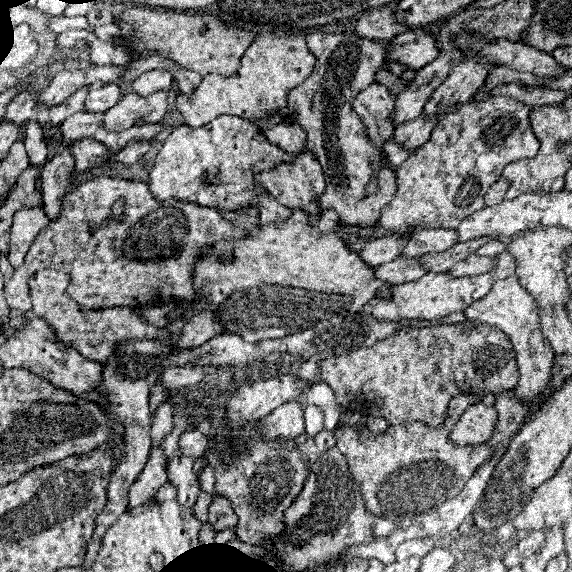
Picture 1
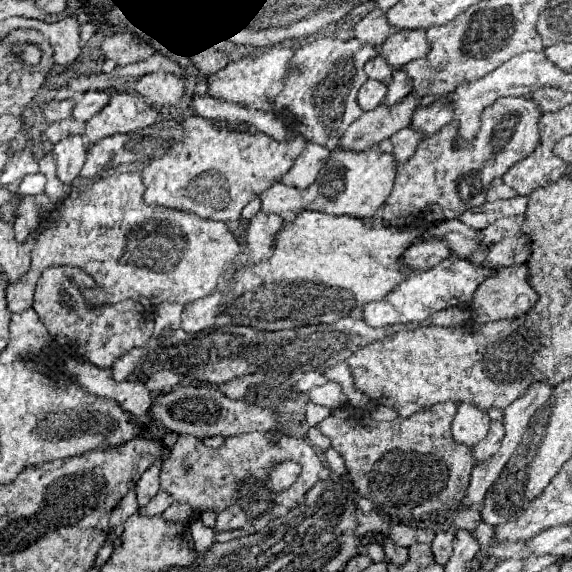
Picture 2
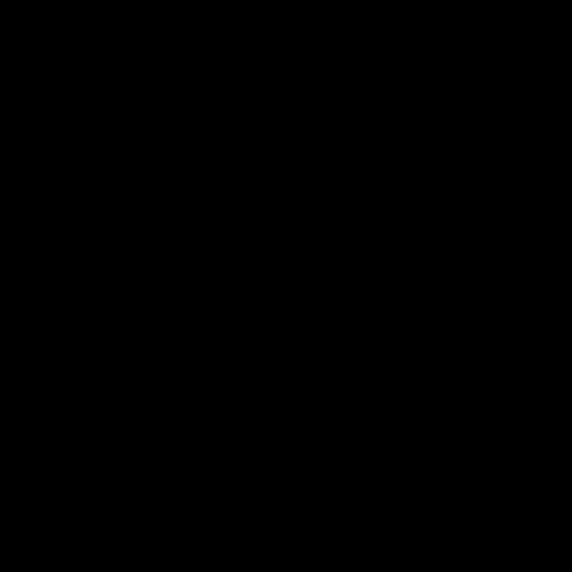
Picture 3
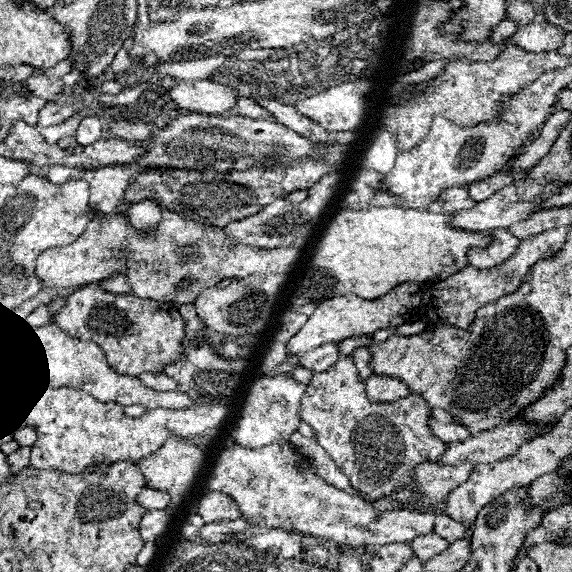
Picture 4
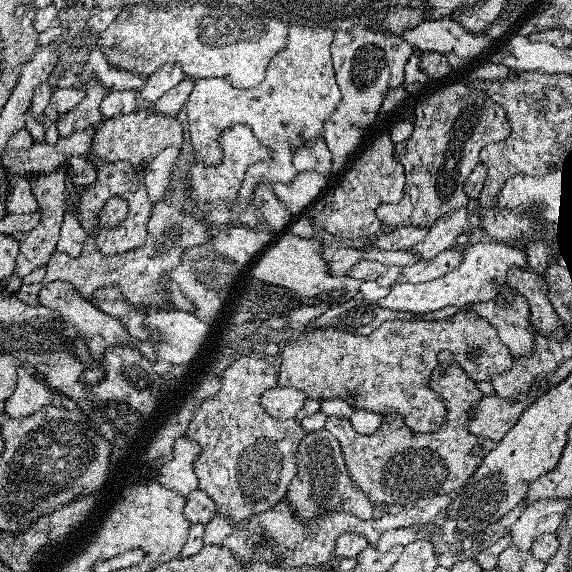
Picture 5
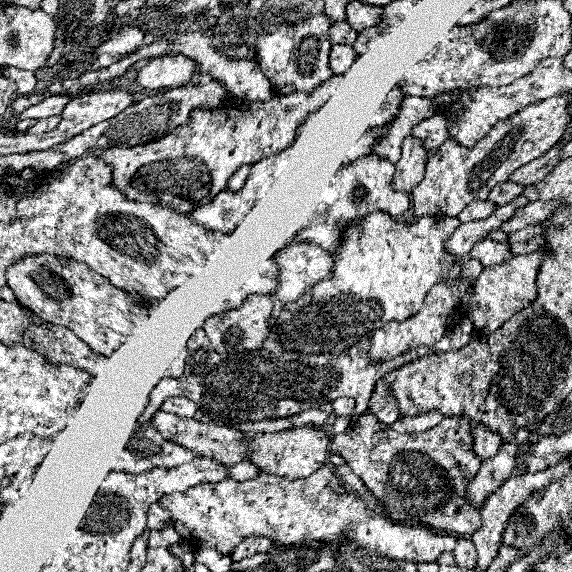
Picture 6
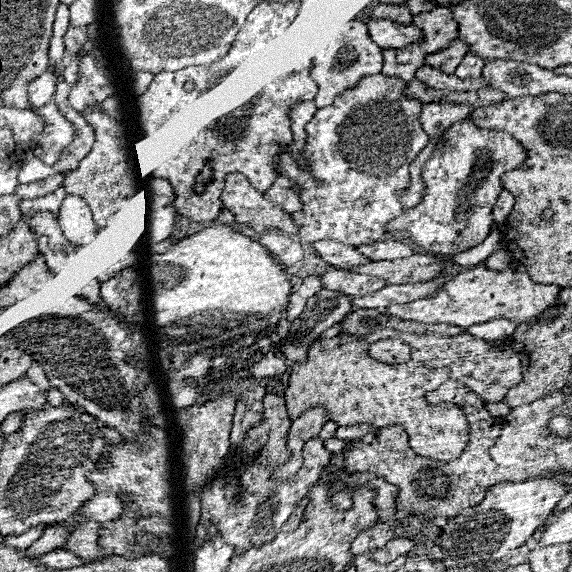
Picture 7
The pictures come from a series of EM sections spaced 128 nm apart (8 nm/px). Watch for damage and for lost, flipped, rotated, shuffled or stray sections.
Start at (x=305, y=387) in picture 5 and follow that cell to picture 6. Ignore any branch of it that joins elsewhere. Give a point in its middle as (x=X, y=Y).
(x=510, y=380)

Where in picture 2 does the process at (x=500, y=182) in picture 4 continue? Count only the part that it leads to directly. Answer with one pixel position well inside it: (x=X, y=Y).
(x=498, y=190)

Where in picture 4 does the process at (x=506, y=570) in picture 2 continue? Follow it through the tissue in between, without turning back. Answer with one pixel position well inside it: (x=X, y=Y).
(x=526, y=569)

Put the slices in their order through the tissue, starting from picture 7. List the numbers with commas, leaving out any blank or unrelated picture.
7, 5, 1, 2, 6, 4

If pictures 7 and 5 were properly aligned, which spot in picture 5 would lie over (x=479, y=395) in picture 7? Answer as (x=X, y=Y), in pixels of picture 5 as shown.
(x=468, y=371)

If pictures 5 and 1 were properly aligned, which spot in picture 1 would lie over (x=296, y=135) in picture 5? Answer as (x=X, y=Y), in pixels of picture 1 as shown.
(x=276, y=126)

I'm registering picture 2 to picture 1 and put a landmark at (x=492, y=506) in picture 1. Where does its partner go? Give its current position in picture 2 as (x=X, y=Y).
(x=491, y=506)

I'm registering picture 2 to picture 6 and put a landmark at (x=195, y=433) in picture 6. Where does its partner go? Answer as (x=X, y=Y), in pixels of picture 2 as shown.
(x=173, y=403)

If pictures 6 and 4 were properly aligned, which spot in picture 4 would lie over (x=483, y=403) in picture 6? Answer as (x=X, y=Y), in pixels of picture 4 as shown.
(x=451, y=384)

